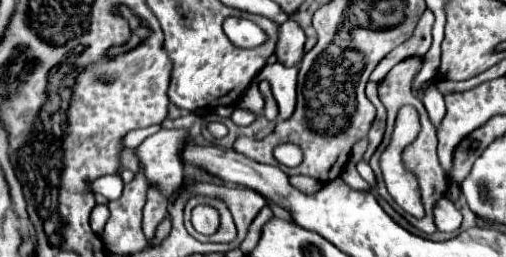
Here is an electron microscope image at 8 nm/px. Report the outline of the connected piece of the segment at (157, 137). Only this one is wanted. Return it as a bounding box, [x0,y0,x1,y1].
[135,129,189,197]

